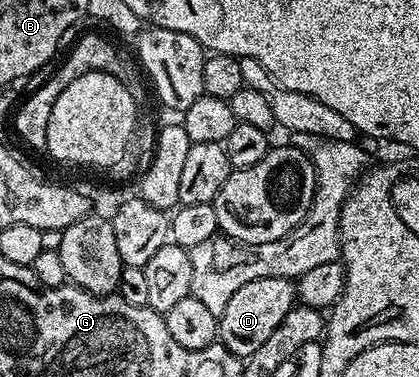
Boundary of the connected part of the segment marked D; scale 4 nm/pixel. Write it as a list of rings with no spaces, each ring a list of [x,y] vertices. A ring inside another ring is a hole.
[[[268,277],[255,279],[255,283],[246,283],[227,299],[227,307],[219,314],[217,335],[220,344],[227,347],[236,357],[248,359],[252,353],[268,339],[275,327],[283,323],[283,315],[291,311],[295,304],[295,285],[287,277]]]

